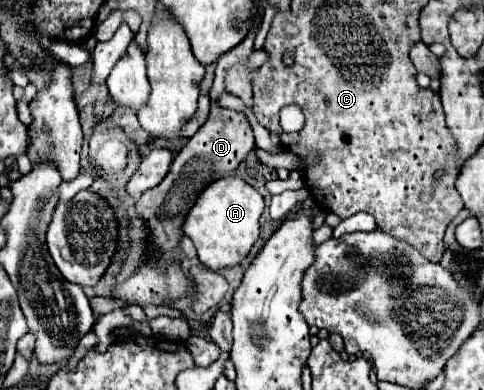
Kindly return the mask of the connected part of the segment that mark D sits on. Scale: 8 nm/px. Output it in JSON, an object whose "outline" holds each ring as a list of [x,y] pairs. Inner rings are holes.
{"outline":[[[258,24],[252,28],[252,32],[244,38],[244,42],[240,46],[236,46],[234,50],[226,52],[216,66],[216,78],[214,78],[214,86],[210,90],[210,98],[212,98],[212,112],[210,118],[206,120],[206,124],[194,134],[194,138],[188,140],[188,144],[176,154],[170,172],[166,174],[166,178],[152,190],[146,190],[142,194],[142,198],[138,200],[136,208],[142,214],[144,222],[148,224],[150,232],[152,232],[152,244],[158,246],[158,252],[162,252],[162,258],[172,256],[176,244],[180,242],[180,228],[182,222],[190,210],[190,206],[194,206],[196,196],[214,180],[222,178],[222,176],[230,176],[238,164],[248,156],[248,152],[254,148],[254,134],[252,128],[246,120],[246,116],[242,112],[234,112],[234,110],[226,110],[220,108],[216,98],[220,94],[224,94],[224,76],[226,70],[236,64],[240,58],[252,54],[254,50],[254,38],[258,32]]]}

